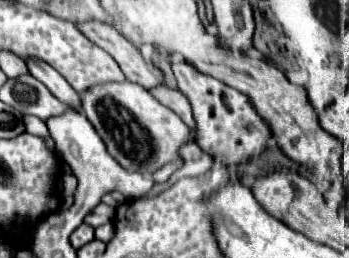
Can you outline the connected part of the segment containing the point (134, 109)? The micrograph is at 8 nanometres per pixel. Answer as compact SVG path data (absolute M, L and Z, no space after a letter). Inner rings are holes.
M100 84L82 94L82 108L86 118L100 134L110 156L122 164L128 172L154 174L162 166L178 160L178 150L192 140L192 130L174 114L170 108L162 106L150 92L138 84Z

